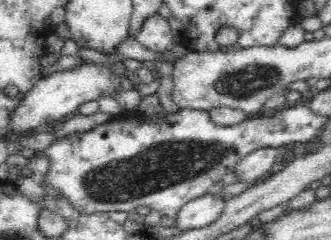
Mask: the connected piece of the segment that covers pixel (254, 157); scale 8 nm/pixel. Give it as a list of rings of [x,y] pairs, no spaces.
[[[260,148],[243,157],[233,171],[239,181],[256,181],[267,177],[278,165],[282,150]]]

